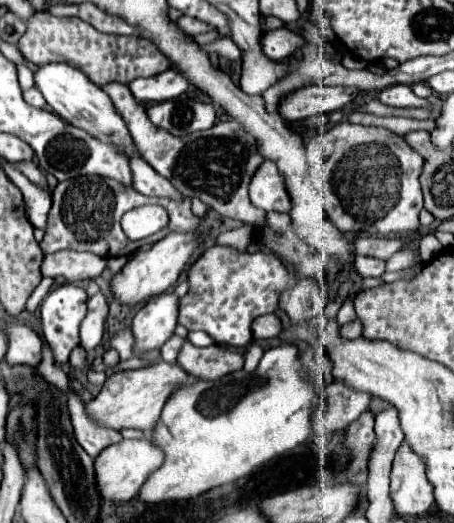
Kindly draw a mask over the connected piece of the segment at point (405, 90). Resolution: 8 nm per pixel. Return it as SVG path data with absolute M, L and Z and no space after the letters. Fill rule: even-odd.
M390 85L380 91L380 101L394 107L430 107L426 99L420 99L412 93L410 85Z

